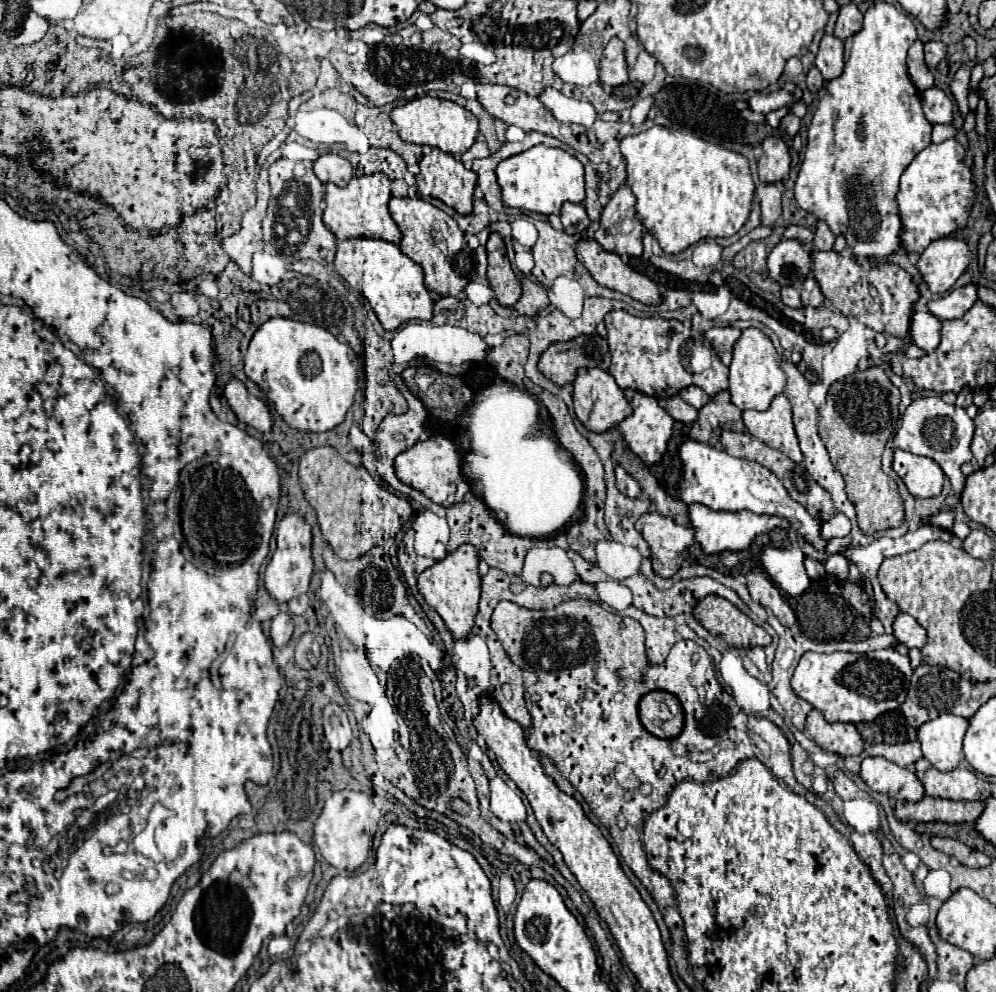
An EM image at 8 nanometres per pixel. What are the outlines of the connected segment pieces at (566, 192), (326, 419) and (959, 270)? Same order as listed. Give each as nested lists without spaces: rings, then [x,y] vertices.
[[[546,145],[532,147],[524,153],[518,153],[510,159],[502,161],[496,167],[496,175],[498,175],[498,183],[502,187],[504,205],[522,209],[522,211],[534,211],[534,213],[542,213],[542,215],[558,215],[566,201],[582,203],[586,197],[582,163],[566,151],[552,149]]]
[[[284,317],[268,319],[254,333],[244,355],[244,371],[248,379],[252,379],[274,401],[274,409],[278,411],[278,415],[282,415],[284,421],[298,431],[322,433],[340,425],[346,417],[346,411],[352,407],[354,393],[358,389],[356,367],[350,361],[350,347],[346,343],[340,343],[330,331],[322,327]]]
[[[948,237],[930,243],[926,251],[920,255],[916,267],[922,273],[930,291],[944,295],[968,269],[970,261],[972,255],[966,241]]]

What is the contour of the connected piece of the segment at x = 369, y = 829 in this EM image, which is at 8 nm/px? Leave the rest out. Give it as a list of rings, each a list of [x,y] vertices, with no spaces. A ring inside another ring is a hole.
[[[338,791],[324,803],[324,809],[314,825],[314,843],[332,867],[340,871],[356,871],[368,859],[380,817],[382,813],[374,805],[372,797],[360,791]]]

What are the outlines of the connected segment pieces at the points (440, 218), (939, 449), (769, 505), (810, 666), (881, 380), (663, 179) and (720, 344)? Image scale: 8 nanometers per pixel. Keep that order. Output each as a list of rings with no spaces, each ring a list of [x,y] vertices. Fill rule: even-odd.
[[[390,199],[390,215],[402,231],[400,249],[412,261],[422,265],[424,283],[428,291],[434,291],[442,297],[456,297],[470,281],[476,277],[476,259],[474,251],[468,247],[464,233],[458,223],[446,215],[442,209],[422,201],[422,199]]]
[[[920,397],[920,399],[914,399],[912,405],[906,409],[902,417],[902,427],[898,429],[894,437],[894,445],[902,451],[934,459],[942,467],[946,477],[950,479],[954,495],[960,497],[964,489],[964,481],[966,481],[960,467],[972,459],[970,443],[974,437],[974,429],[976,429],[974,421],[968,417],[966,409],[948,405],[940,397]]]
[[[686,441],[680,447],[680,459],[684,465],[682,485],[680,485],[680,497],[684,503],[702,503],[712,511],[752,511],[762,515],[776,515],[784,517],[798,529],[798,539],[802,543],[802,551],[806,557],[812,557],[820,563],[828,561],[826,545],[828,541],[820,535],[822,523],[814,519],[800,503],[792,501],[786,493],[784,485],[776,475],[772,475],[766,467],[762,467],[756,461],[732,457],[726,451],[720,451],[712,445],[698,443],[698,441]]]
[[[894,647],[870,651],[870,653],[804,653],[794,675],[792,675],[792,689],[798,697],[808,701],[814,709],[818,709],[828,723],[868,723],[874,721],[878,715],[900,707],[906,699],[910,679],[914,669],[910,665],[910,657],[900,655]]]
[[[882,367],[856,371],[828,389],[826,401],[818,407],[820,437],[830,453],[834,467],[846,481],[848,499],[856,507],[858,525],[864,533],[898,527],[904,521],[904,501],[896,481],[882,471],[882,451],[900,421],[900,391]]]
[[[654,125],[646,131],[640,131],[638,135],[622,139],[620,151],[626,159],[626,171],[628,171],[626,183],[630,185],[636,197],[638,219],[646,229],[654,233],[664,253],[676,255],[686,247],[698,243],[700,239],[730,237],[738,233],[746,223],[752,211],[754,181],[748,169],[748,159],[742,153],[724,149],[690,133],[674,131],[662,125]]]
[[[712,327],[710,331],[704,333],[704,337],[712,343],[712,347],[718,351],[718,357],[722,359],[724,365],[732,361],[732,349],[734,343],[740,339],[742,331],[734,327]]]

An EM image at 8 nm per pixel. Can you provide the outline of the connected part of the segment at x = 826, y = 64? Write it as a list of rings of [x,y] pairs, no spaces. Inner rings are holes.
[[[824,35],[814,65],[826,81],[832,81],[844,71],[844,43],[834,35]]]

